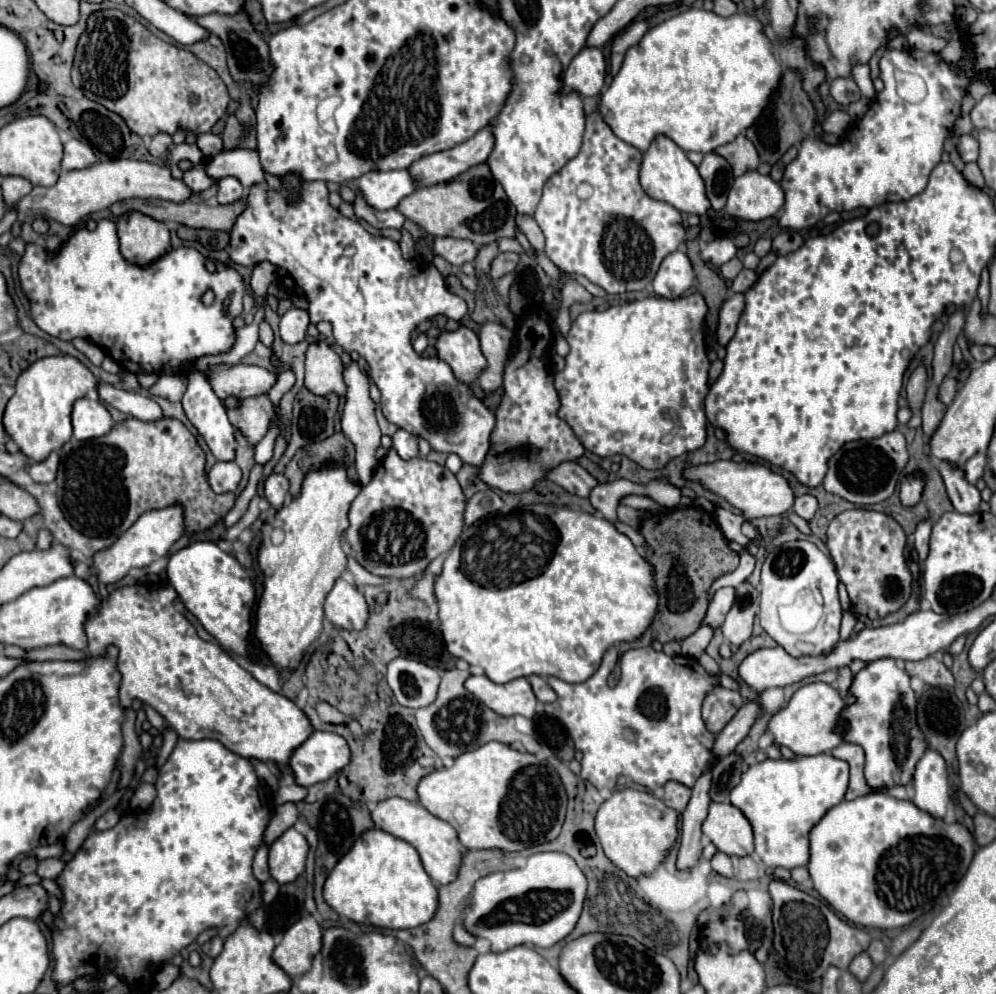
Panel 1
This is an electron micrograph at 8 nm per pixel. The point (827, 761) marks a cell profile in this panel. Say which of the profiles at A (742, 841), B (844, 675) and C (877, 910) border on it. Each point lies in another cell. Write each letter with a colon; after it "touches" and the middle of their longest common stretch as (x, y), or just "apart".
A: touches (749, 824)
B: apart
C: touches (813, 825)

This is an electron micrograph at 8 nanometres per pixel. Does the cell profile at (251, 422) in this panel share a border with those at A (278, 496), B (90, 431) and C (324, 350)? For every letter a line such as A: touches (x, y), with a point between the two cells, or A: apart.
A: apart
B: apart
C: apart

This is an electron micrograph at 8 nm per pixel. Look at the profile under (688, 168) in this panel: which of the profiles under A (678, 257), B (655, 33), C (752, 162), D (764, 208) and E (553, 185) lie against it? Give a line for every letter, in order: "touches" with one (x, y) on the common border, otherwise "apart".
A: apart
B: touches (669, 138)
C: apart
D: apart
E: touches (650, 196)

